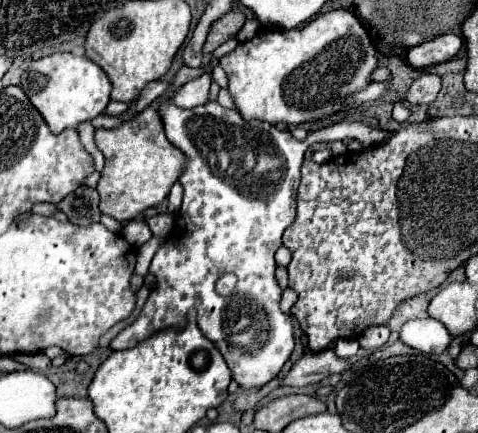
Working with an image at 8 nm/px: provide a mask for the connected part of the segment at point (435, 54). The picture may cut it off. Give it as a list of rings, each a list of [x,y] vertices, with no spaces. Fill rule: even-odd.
[[[443,34],[431,42],[423,42],[409,50],[409,64],[415,68],[427,68],[439,62],[451,60],[461,50],[461,38],[455,34]]]

